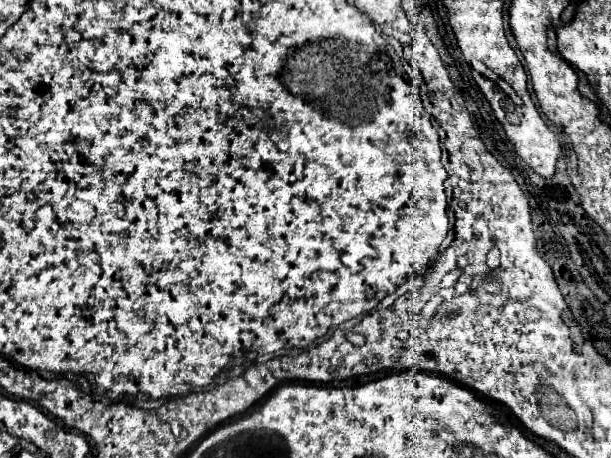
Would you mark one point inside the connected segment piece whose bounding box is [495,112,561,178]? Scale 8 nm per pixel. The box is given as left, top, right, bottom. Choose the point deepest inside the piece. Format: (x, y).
(535, 144)

